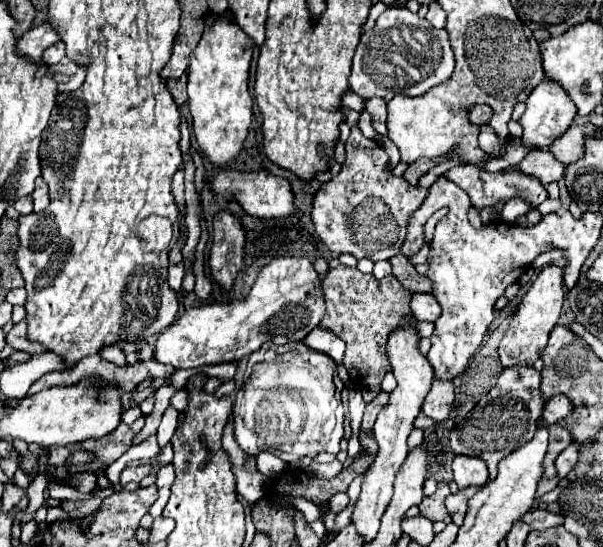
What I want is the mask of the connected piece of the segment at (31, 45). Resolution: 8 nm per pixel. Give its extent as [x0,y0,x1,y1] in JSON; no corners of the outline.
[18,22,62,62]

